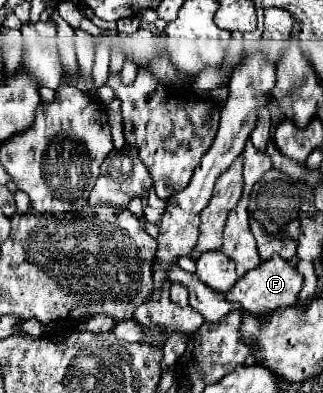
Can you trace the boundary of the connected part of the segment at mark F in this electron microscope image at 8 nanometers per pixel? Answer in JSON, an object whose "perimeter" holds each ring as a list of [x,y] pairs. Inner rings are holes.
{"perimeter":[[[273,255],[269,261],[263,261],[261,265],[257,265],[255,269],[251,269],[249,273],[245,273],[235,285],[233,289],[229,289],[225,293],[225,297],[231,303],[241,303],[241,307],[251,313],[251,315],[261,315],[261,313],[271,313],[277,307],[285,307],[285,305],[295,305],[297,303],[297,293],[303,285],[301,273],[291,267],[285,259],[281,259],[279,255]]]}

